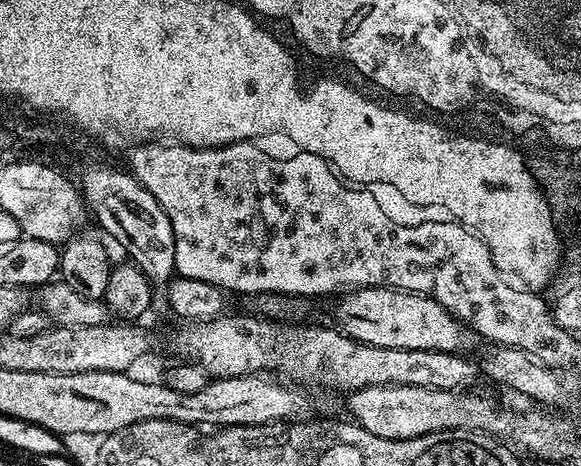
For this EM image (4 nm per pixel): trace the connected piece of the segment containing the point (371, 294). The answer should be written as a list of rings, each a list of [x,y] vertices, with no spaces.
[[[356,287],[345,292],[340,299],[340,306],[336,309],[339,328],[362,344],[402,351],[459,354],[464,344],[472,345],[478,341],[477,334],[465,328],[460,318],[453,317],[442,303],[424,293],[407,293],[405,289],[387,287]]]

